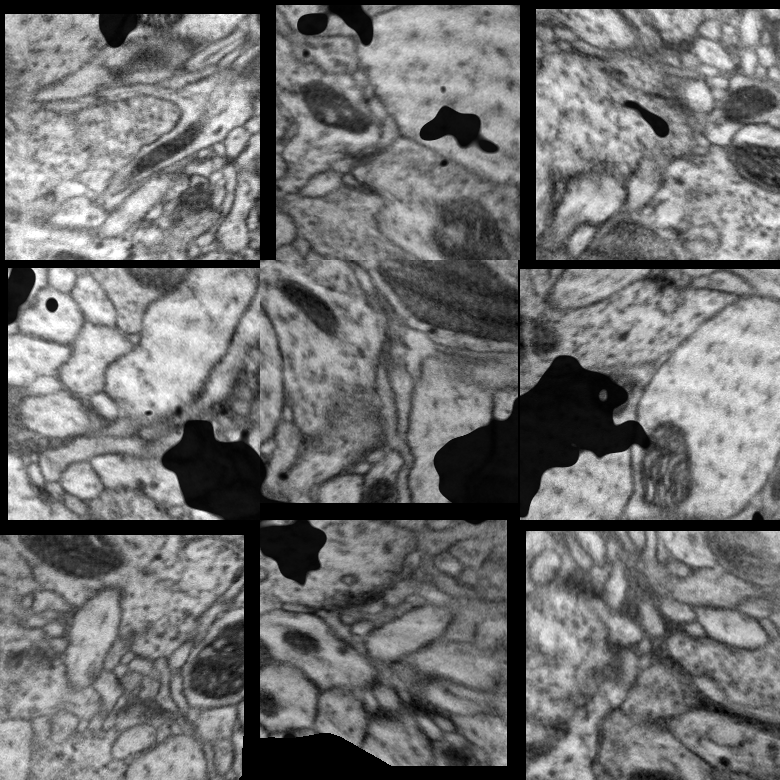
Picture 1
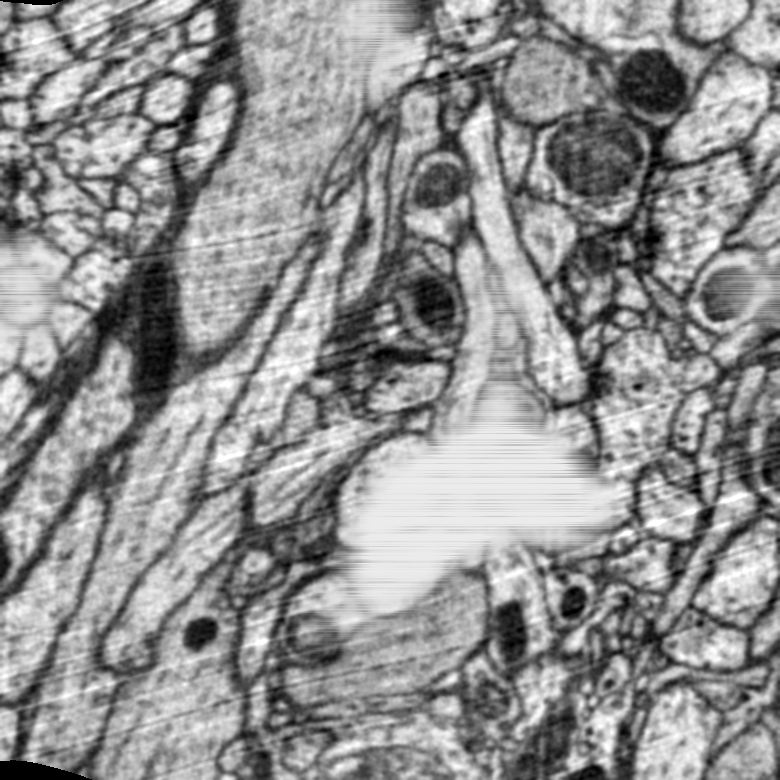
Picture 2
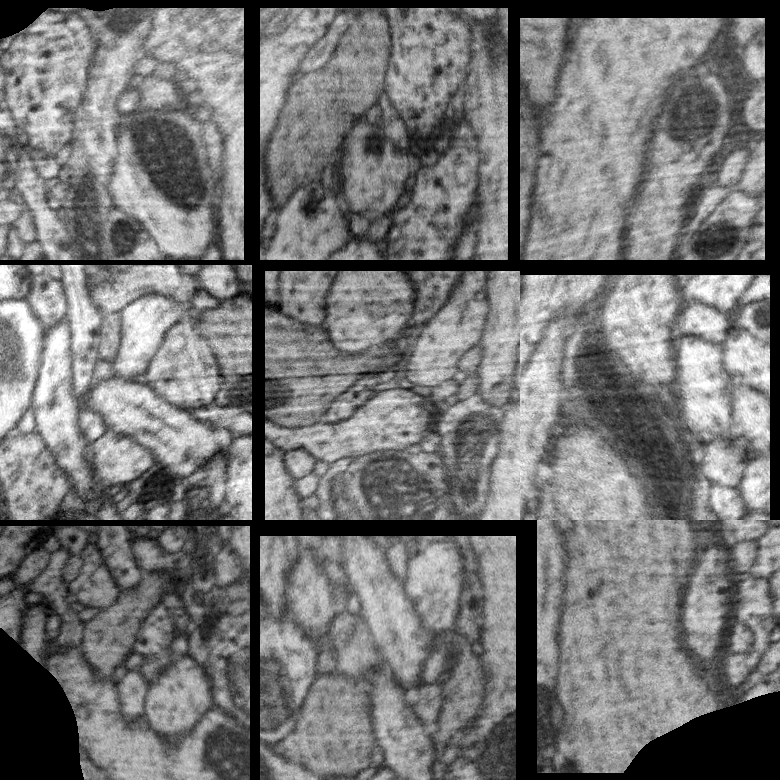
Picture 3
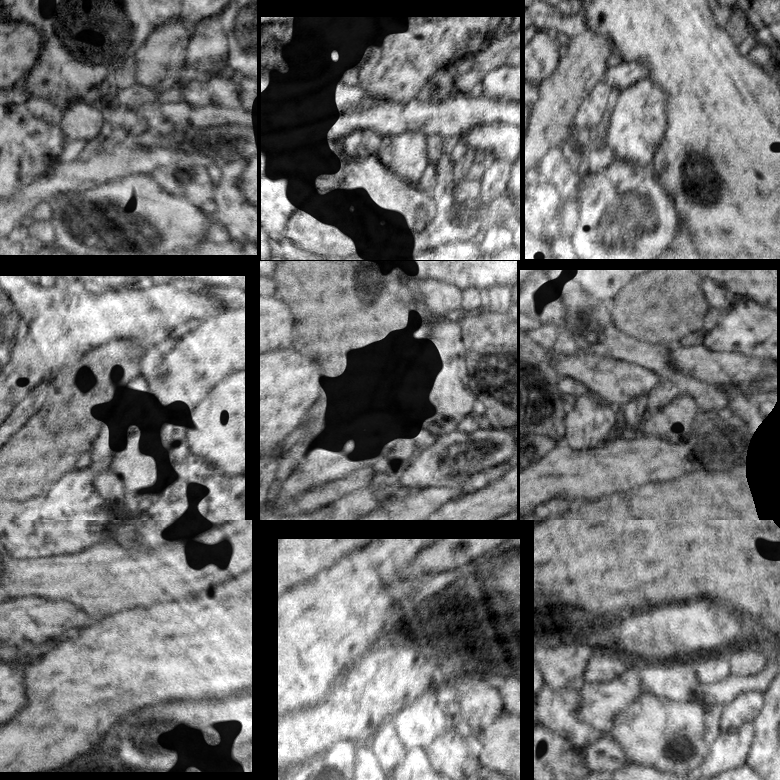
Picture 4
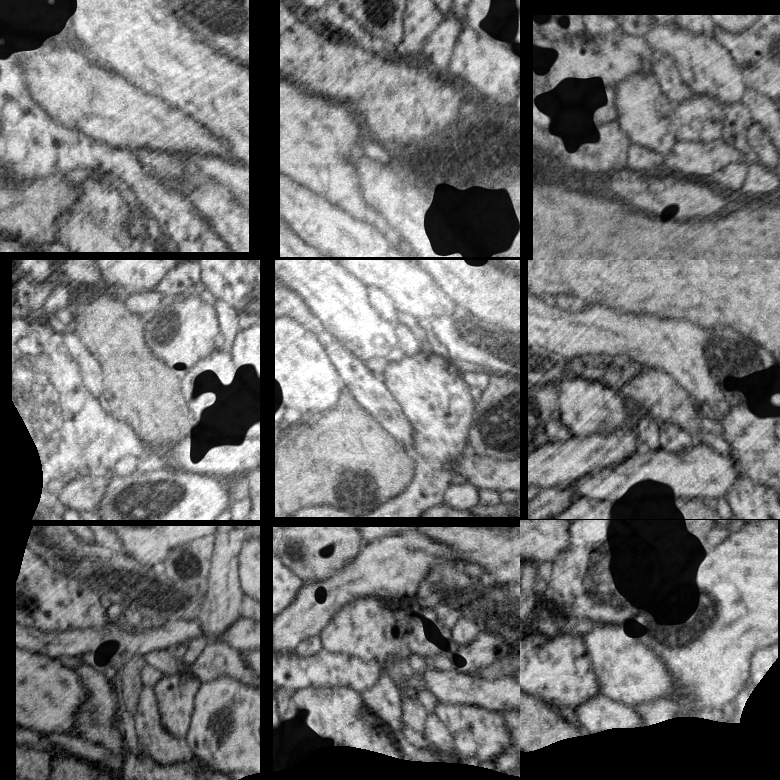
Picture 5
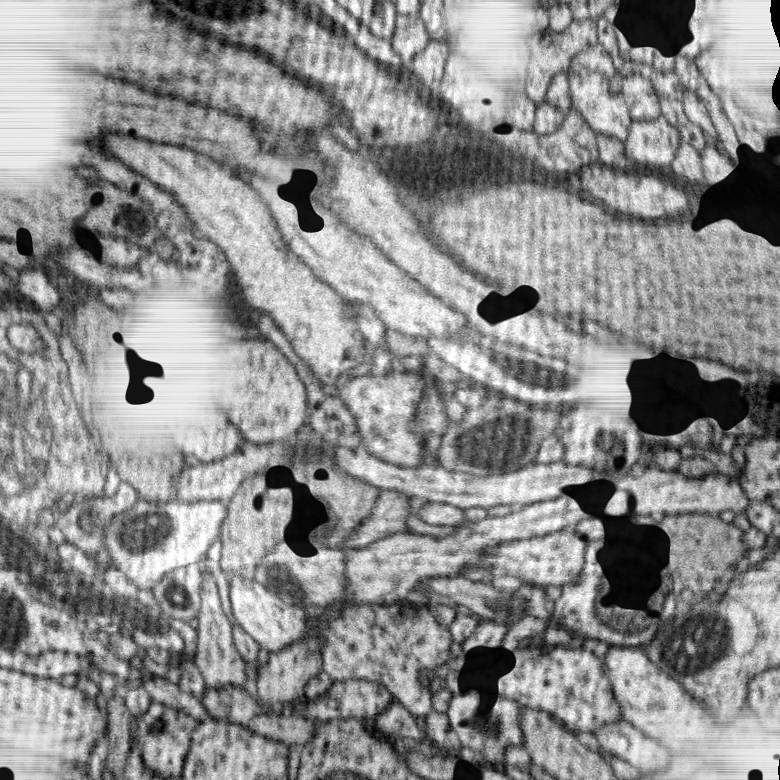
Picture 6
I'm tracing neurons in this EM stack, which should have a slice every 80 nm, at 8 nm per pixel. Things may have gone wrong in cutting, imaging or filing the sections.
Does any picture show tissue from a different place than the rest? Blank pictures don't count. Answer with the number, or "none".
1

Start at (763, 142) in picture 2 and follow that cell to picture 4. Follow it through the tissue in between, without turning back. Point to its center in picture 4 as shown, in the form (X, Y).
(629, 73)

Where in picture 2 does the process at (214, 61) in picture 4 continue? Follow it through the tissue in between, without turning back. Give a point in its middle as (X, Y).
(696, 639)

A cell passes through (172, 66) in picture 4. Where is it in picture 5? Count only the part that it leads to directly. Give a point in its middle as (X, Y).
(152, 738)

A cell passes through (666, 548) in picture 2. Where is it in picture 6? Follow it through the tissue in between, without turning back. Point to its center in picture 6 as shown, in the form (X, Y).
(221, 664)

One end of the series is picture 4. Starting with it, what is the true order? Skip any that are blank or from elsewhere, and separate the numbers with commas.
4, 3, 5, 6, 2

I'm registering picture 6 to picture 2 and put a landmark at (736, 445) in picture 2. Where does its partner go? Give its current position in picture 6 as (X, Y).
(344, 753)

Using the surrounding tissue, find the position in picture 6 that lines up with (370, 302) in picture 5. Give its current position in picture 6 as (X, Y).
(348, 314)

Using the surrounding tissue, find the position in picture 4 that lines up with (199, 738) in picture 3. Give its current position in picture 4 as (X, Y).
(686, 136)

